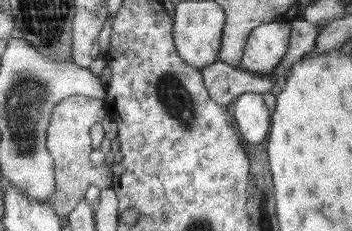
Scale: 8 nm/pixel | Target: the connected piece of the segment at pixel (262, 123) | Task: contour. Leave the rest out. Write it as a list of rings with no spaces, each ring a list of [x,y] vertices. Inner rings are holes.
[[[244,93],[235,100],[237,126],[245,141],[258,145],[267,141],[272,125],[271,107],[262,94]]]

